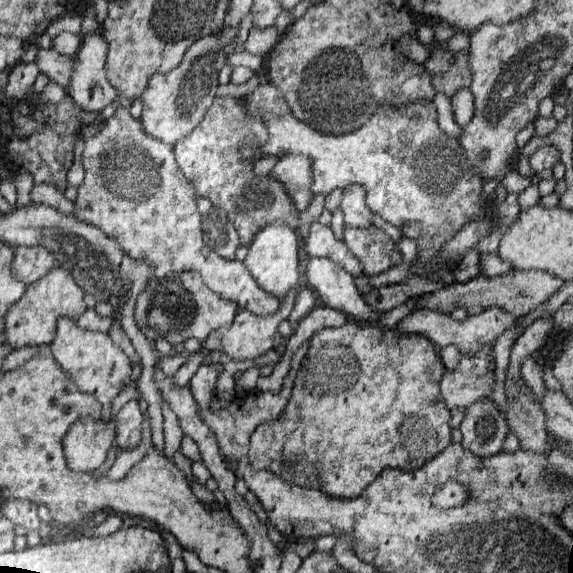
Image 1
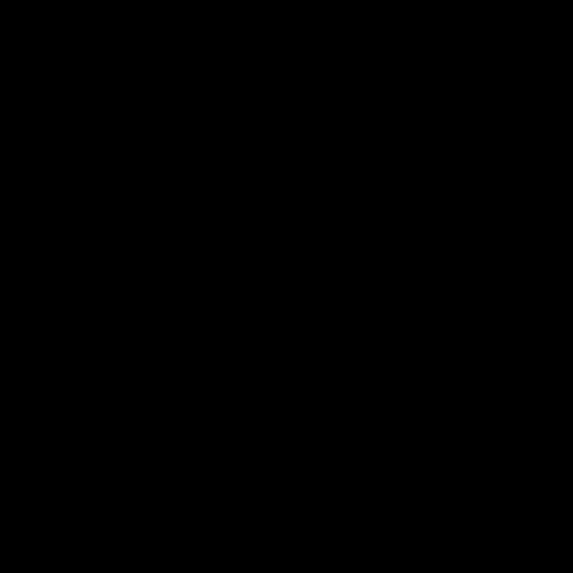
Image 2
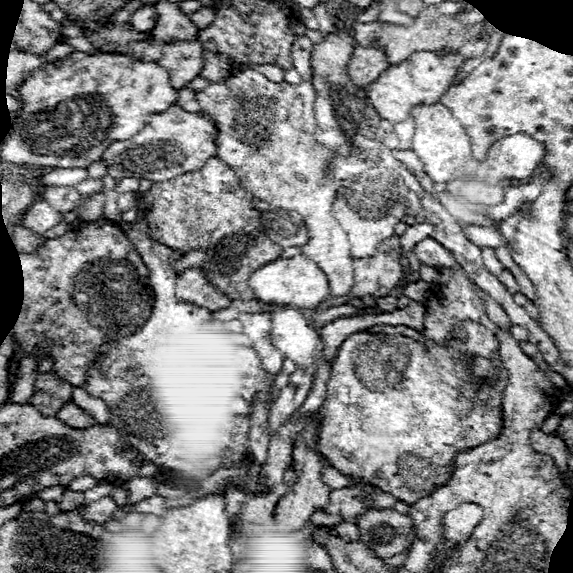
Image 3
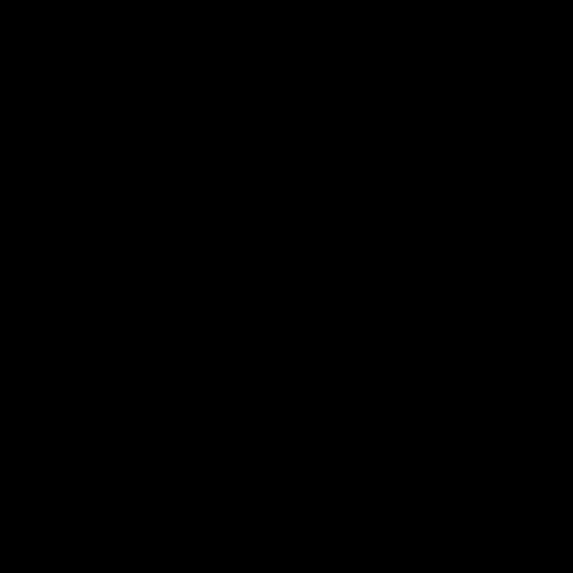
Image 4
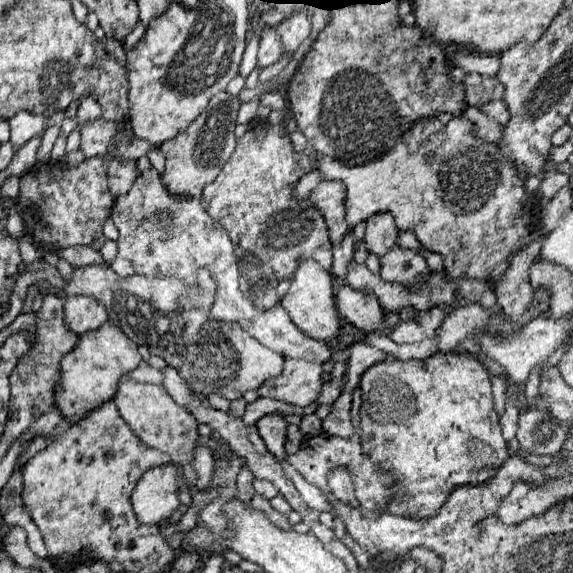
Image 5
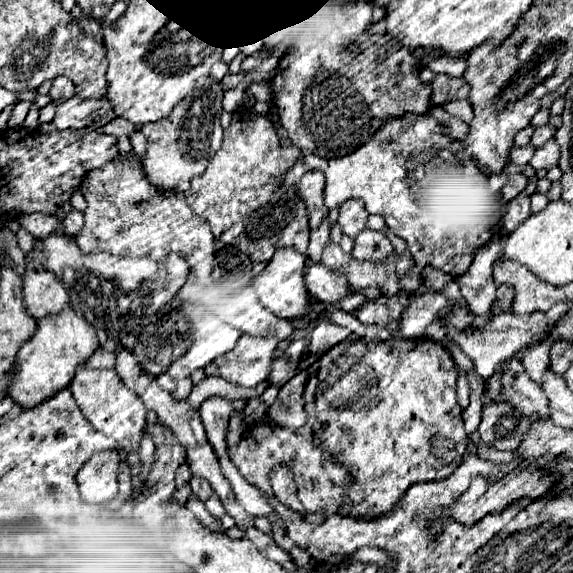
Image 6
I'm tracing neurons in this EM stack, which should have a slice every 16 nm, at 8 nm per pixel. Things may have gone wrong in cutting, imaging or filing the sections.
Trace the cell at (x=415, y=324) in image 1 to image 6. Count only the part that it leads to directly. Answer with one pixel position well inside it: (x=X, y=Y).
(x=487, y=346)

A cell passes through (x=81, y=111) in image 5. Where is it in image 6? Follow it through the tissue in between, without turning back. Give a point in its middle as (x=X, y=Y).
(x=61, y=89)

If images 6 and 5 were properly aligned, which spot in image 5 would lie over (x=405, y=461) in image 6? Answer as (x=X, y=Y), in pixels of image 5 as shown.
(x=447, y=466)

